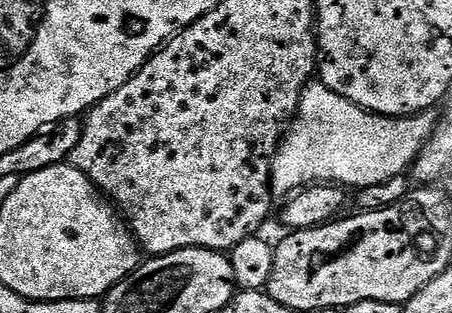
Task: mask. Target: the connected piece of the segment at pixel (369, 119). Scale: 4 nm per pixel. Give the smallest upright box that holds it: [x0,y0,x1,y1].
[271,81,434,197]

